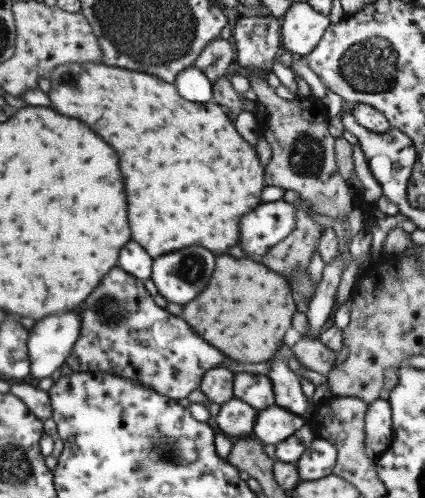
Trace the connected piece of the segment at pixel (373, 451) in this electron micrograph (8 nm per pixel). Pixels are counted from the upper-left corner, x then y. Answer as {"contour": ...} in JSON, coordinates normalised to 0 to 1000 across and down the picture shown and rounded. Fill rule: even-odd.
{"contour":[[[885,801],[866,809],[859,831],[859,906],[875,922],[887,922],[922,888],[922,817],[913,803]]]}

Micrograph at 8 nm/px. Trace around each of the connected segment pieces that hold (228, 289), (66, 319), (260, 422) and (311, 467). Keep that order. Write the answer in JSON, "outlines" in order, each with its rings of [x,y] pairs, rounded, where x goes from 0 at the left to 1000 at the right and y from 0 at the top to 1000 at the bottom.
{"outlines":[[[[513,514],[485,582],[466,594],[471,602],[431,614],[428,639],[532,715],[565,727],[626,727],[645,717],[687,657],[687,635],[699,627],[687,588],[673,558],[609,522]]],[[[174,627],[89,643],[64,687],[75,755],[118,759],[155,727],[186,673],[188,635]]],[[[645,813],[605,825],[595,867],[619,892],[654,892],[722,851],[711,833]]],[[[741,880],[729,900],[694,928],[706,966],[748,964],[779,952],[793,904],[769,884]]]]}

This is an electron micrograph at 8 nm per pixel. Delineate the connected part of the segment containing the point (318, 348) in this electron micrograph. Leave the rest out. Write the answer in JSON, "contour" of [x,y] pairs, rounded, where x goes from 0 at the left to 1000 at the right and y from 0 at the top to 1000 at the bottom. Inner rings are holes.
{"contour":[[[720,675],[685,697],[685,707],[708,735],[765,755],[784,739],[793,717],[793,709],[758,691],[748,679],[732,681]]]}

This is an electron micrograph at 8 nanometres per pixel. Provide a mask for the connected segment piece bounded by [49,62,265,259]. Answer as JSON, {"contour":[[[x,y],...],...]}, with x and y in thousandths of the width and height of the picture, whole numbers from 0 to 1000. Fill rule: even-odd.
{"contour":[[[155,127],[134,133],[115,155],[122,169],[118,181],[118,201],[122,201],[122,217],[151,233],[169,233],[193,241],[198,249],[207,249],[231,273],[240,273],[259,293],[268,293],[278,317],[282,317],[282,341],[292,353],[292,369],[296,369],[296,386],[301,386],[301,438],[306,438],[306,462],[311,462],[311,482],[325,486],[358,520],[367,520],[381,510],[424,502],[442,494],[480,494],[499,506],[536,506],[536,498],[555,494],[565,482],[565,438],[574,430],[584,430],[598,422],[619,402],[614,396],[619,376],[624,373],[621,351],[624,337],[612,325],[612,315],[602,307],[602,295],[574,281],[574,275],[553,259],[546,237],[534,223],[504,201],[489,205],[442,205],[433,197],[419,193],[409,169],[386,165],[376,155],[339,149],[339,145],[306,145],[292,137],[264,137],[254,129],[235,127]]]}

